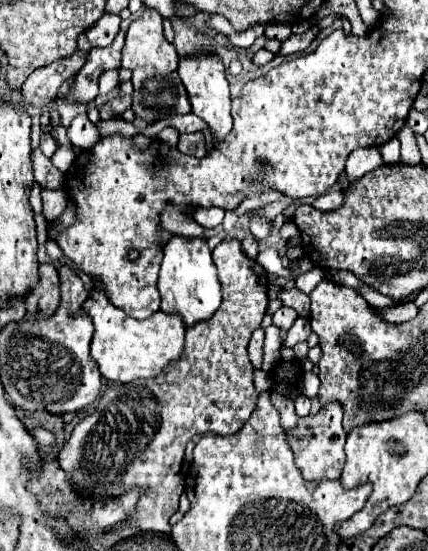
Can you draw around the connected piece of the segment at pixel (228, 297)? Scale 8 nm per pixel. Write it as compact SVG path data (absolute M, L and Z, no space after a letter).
M235 238L219 244L213 250L213 264L217 266L223 302L209 320L187 328L183 358L171 366L167 374L159 374L159 378L141 378L139 382L109 386L99 400L99 408L75 426L69 442L57 456L59 466L71 478L71 484L75 486L75 492L81 500L109 500L129 490L141 490L135 514L119 522L115 530L131 526L169 534L169 518L179 510L179 496L185 488L185 478L179 476L185 444L195 434L205 432L213 432L217 436L237 434L257 406L259 392L253 386L253 364L249 360L247 346L251 334L261 326L261 320L267 312L267 274L261 264L249 260L243 254L241 242Z

